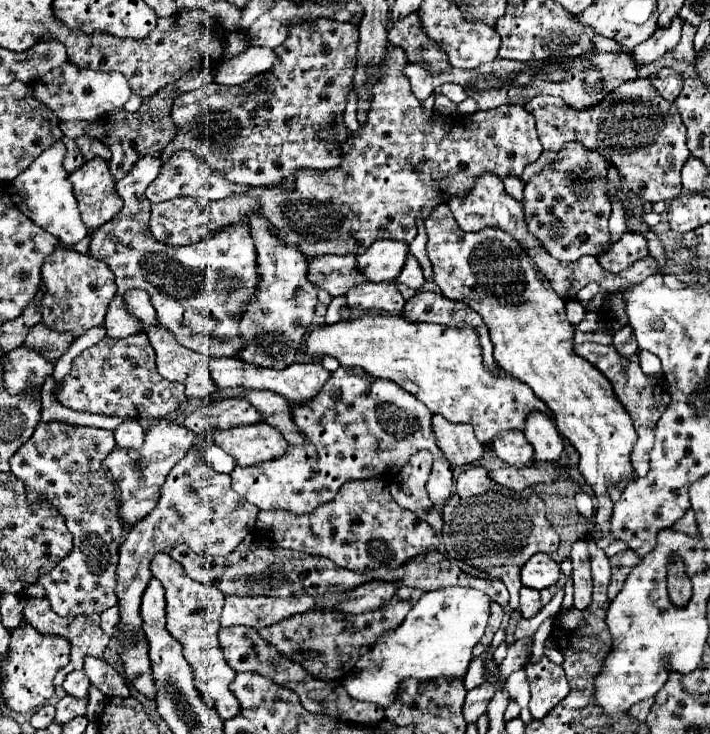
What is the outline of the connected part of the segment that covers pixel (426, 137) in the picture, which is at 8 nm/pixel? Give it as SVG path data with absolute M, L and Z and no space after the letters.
M389 47L387 59L381 69L385 71L381 79L369 77L367 87L373 91L371 111L367 113L367 123L361 125L359 133L349 137L343 147L341 167L329 169L327 173L313 173L305 169L297 173L297 189L287 191L279 187L251 187L249 195L235 195L225 201L203 201L197 197L175 197L171 201L151 205L151 235L169 245L189 245L205 239L209 233L219 231L233 223L247 223L247 215L253 209L265 213L271 227L289 245L297 245L305 255L361 255L377 239L397 239L411 243L417 235L415 221L427 219L437 205L443 205L453 197L453 193L469 193L473 181L481 173L493 173L499 179L521 177L525 165L539 159L543 145L535 131L533 115L523 105L501 105L489 111L477 111L471 115L445 117L437 111L423 111L421 101L411 93L409 79L401 73L407 65L401 47Z

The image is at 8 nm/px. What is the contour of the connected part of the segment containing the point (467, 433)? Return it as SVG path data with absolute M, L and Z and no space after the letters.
M433 415L433 431L439 449L451 465L469 465L483 457L485 445L477 441L471 425L455 425L441 415Z

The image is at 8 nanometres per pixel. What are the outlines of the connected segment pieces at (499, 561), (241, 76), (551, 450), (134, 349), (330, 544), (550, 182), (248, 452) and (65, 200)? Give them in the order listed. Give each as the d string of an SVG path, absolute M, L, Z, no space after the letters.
M479 465L465 469L455 487L455 495L443 507L443 543L451 559L459 559L477 571L501 579L511 593L511 611L519 611L519 571L535 553L553 553L559 547L559 535L545 517L545 503L533 491L515 493L489 479Z
M251 47L245 53L239 53L231 61L223 61L219 69L213 73L211 81L219 85L241 85L251 77L267 71L277 61L273 49L267 47Z
M533 413L525 423L525 437L535 449L535 463L557 463L563 455L563 441L549 417Z
M137 333L125 339L105 337L97 345L81 351L79 357L73 359L73 369L65 377L57 399L61 405L73 411L125 419L161 419L185 401L185 393L181 383L171 383L157 373L155 351L149 339L145 333Z
M349 481L337 497L313 513L293 515L289 511L259 511L257 527L273 527L273 543L283 549L305 551L331 559L337 567L367 573L379 567L401 567L417 555L435 551L439 539L433 527L421 521L413 511L401 509L389 499L389 483L379 481Z
M569 143L557 159L545 165L525 183L525 221L543 247L561 261L577 261L583 255L601 255L611 241L607 227L611 201L607 197L609 163L581 143Z
M267 423L215 431L209 435L209 441L227 451L241 467L277 459L287 449L287 441L283 439L283 435L277 429L271 429Z
M61 141L55 143L55 147L43 151L21 175L17 175L9 183L9 195L13 205L27 215L33 223L55 235L63 245L75 245L79 243L89 231L85 223L81 221L81 213L77 207L77 201L73 197L73 187L67 181L67 171L63 169L61 161L65 157L65 145Z

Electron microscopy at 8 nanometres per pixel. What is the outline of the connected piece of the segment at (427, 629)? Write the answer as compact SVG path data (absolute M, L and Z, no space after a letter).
M445 587L437 589L437 597L427 593L421 597L417 607L409 611L407 619L393 631L385 631L381 637L370 647L368 654L364 655L345 677L342 685L345 691L357 701L369 701L383 709L391 705L391 701L397 699L399 687L405 679L417 677L417 679L437 679L437 677L463 677L467 673L467 667L471 663L471 651L477 645L477 641L483 637L483 631L489 621L489 597L477 589L465 589L465 587Z

